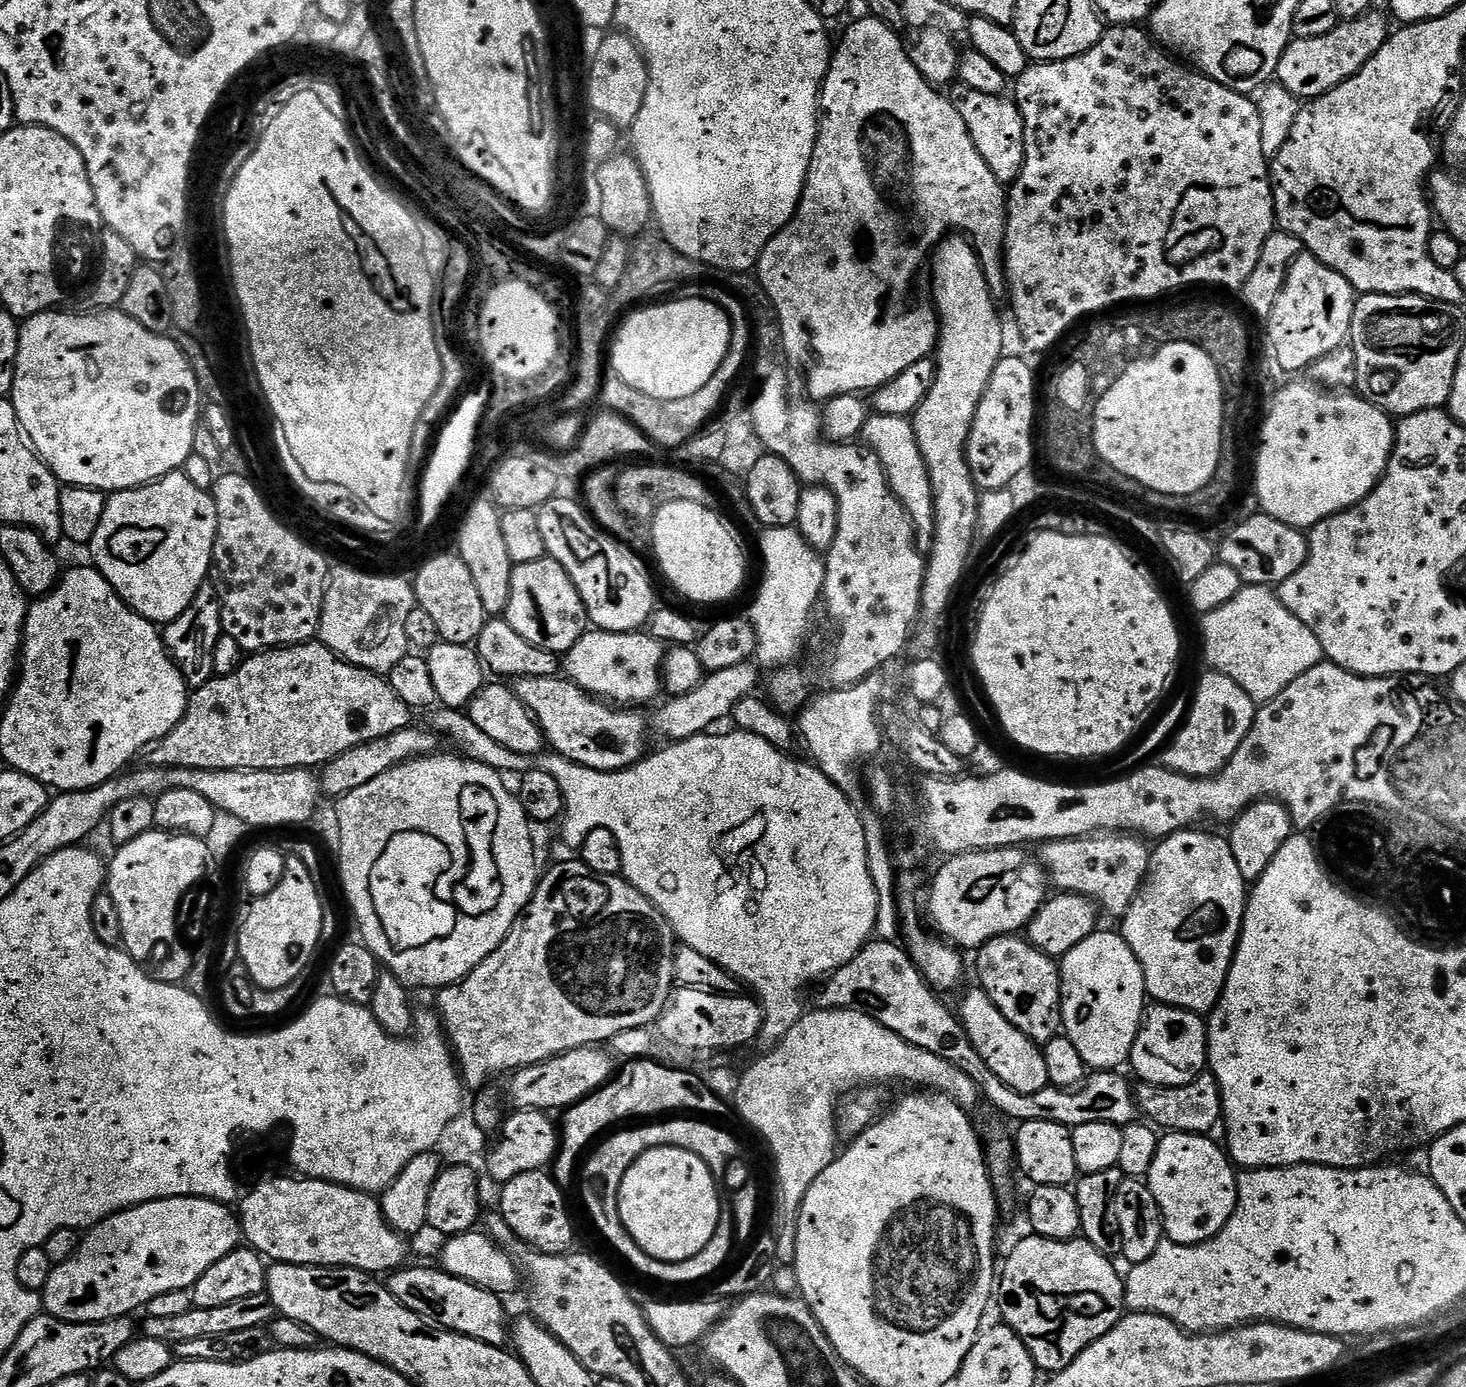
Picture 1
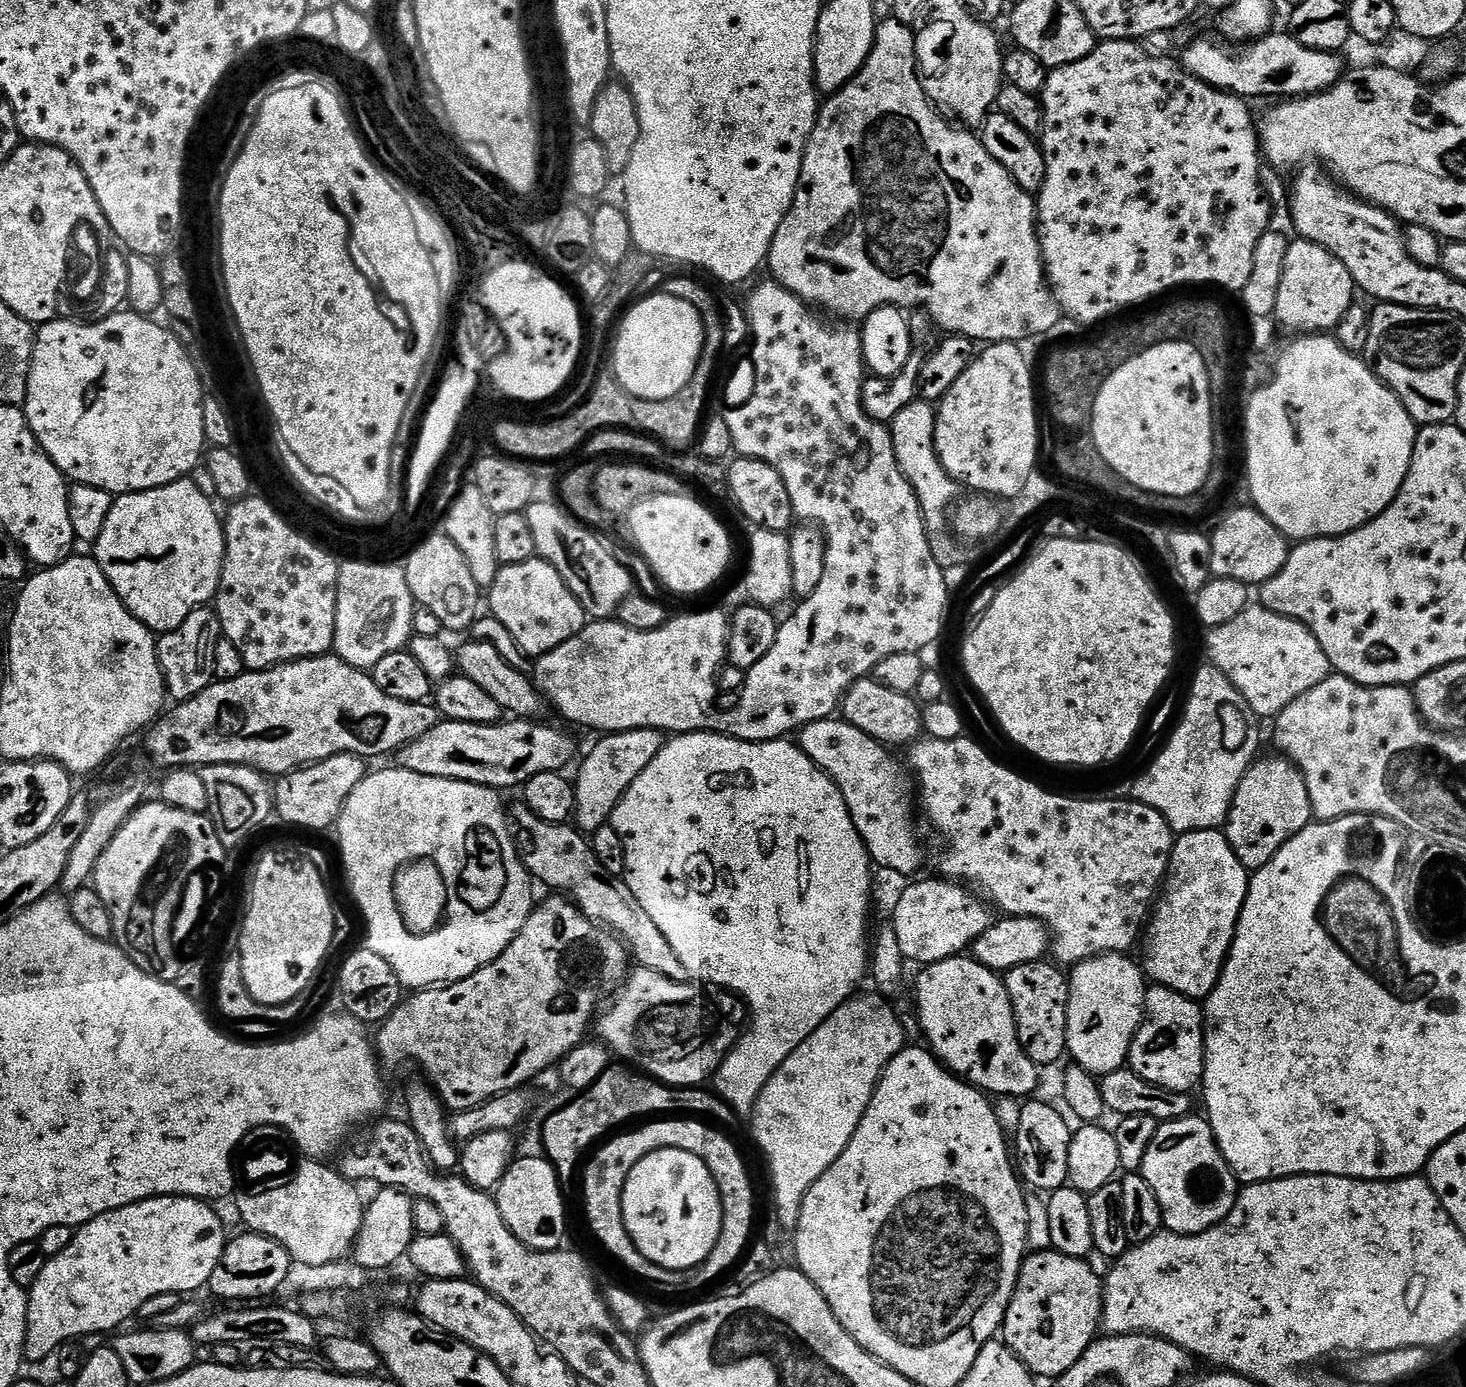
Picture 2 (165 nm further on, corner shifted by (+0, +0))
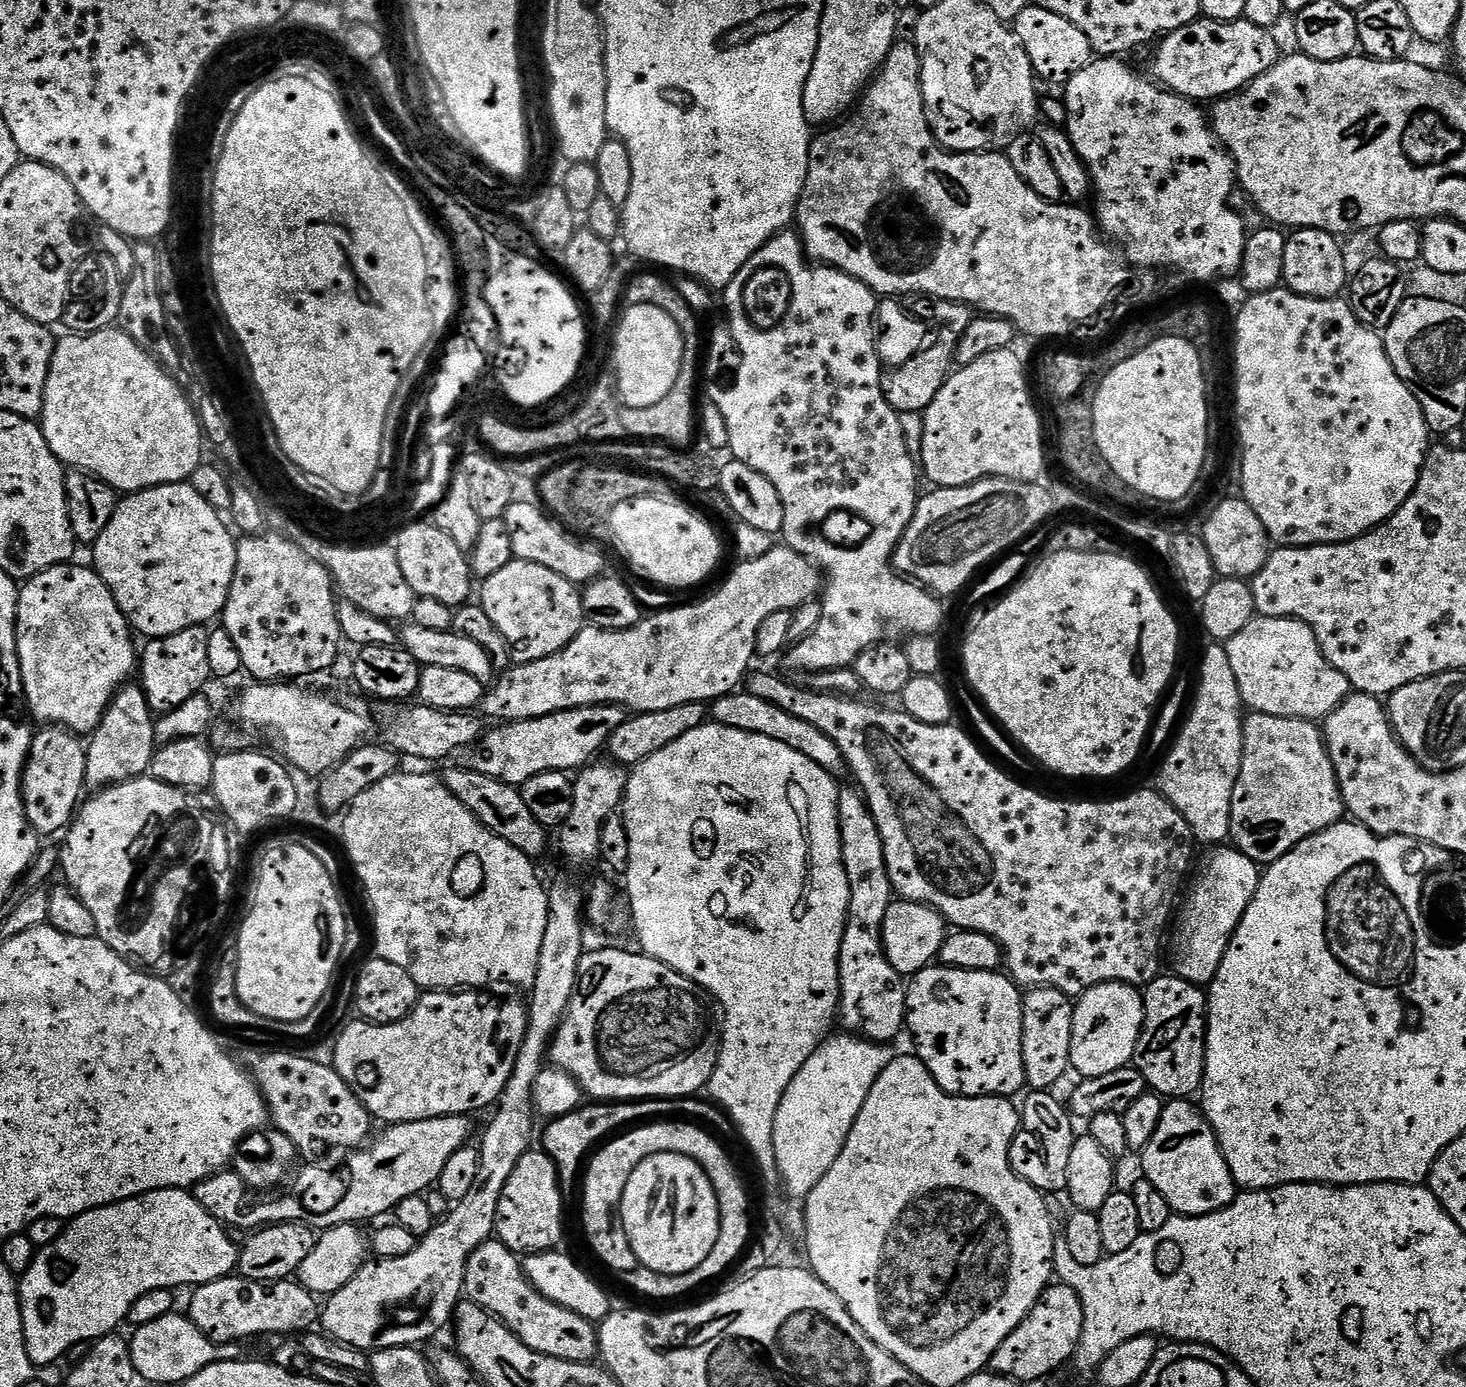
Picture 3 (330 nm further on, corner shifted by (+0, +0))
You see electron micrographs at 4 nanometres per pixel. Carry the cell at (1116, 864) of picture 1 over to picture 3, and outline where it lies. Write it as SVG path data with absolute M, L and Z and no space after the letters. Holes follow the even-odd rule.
M749 671L746 677L746 690L750 695L786 710L786 714L794 714L794 718L802 718L802 722L810 722L810 726L818 726L818 730L822 730L826 738L836 743L838 750L844 755L845 765L850 772L852 768L853 774L860 779L858 787L863 792L864 799L868 801L868 809L872 812L874 822L878 822L878 830L882 834L886 870L890 874L892 890L897 897L919 904L929 904L953 929L965 928L990 934L990 938L997 940L1004 949L1007 975L1025 989L1054 987L1065 992L1067 996L1078 998L1086 990L1106 982L1117 980L1123 984L1143 986L1161 975L1160 935L1164 931L1169 931L1170 921L1181 895L1180 883L1192 864L1192 844L1194 845L1194 837L1186 818L1182 818L1182 814L1178 814L1173 805L1164 804L1164 801L1154 795L1134 796L1123 803L1100 807L1056 804L1050 800L1043 800L1024 788L1008 783L1004 776L993 771L993 768L981 759L981 745L971 735L968 737L962 729L956 728L957 726L918 722L918 718L914 718L909 712L895 712L892 708L883 708L880 705L883 703L873 702L871 699L860 700L861 698L855 695L841 695L834 691L815 692L799 683L791 684L772 672L756 671Z

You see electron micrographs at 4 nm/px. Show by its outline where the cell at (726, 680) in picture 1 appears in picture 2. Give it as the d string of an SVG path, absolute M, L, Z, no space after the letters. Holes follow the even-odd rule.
M639 728L638 730L626 730L625 732L610 732L599 737L600 740L588 752L588 757L584 761L581 759L580 773L574 776L576 785L576 810L574 813L575 827L585 834L596 832L605 827L612 819L612 811L618 806L618 802L626 794L628 787L654 762L654 758L663 750L666 743L665 733L657 728Z

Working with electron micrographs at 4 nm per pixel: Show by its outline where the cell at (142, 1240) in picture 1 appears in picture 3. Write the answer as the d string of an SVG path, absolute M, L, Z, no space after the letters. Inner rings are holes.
M159 1188L153 1192L147 1192L144 1196L135 1196L132 1200L123 1200L117 1204L107 1204L101 1208L95 1208L67 1221L64 1226L64 1233L53 1244L37 1251L30 1270L26 1270L18 1280L24 1341L26 1342L26 1350L30 1354L30 1362L34 1366L52 1364L55 1360L62 1359L75 1344L85 1343L84 1345L87 1345L89 1342L101 1340L103 1336L113 1335L119 1329L116 1327L127 1321L130 1306L134 1306L134 1302L138 1302L138 1298L142 1298L142 1294L146 1294L150 1290L158 1290L159 1288L179 1290L179 1288L186 1287L187 1284L199 1286L206 1282L214 1282L223 1276L233 1275L240 1263L240 1248L228 1237L228 1232L229 1229L225 1225L218 1223L210 1214L206 1214L206 1210L202 1210L202 1206L196 1201L195 1195L191 1191L182 1188Z

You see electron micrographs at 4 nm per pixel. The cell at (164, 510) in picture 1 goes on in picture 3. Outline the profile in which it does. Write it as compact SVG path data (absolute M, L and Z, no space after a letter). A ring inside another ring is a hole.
M188 482L183 484L160 484L157 488L143 488L140 492L125 495L117 503L114 510L114 518L110 518L110 526L106 526L106 530L102 530L102 538L98 538L98 542L91 549L93 560L91 560L91 563L94 565L96 573L103 578L108 589L114 594L114 598L118 602L120 609L124 611L124 616L127 618L129 625L139 635L141 632L144 638L155 638L157 636L178 634L178 630L199 628L207 625L209 623L207 620L212 620L215 616L217 619L223 613L226 606L226 598L230 594L230 582L234 582L236 545L238 543L233 529L229 527L226 520L226 525L224 525L224 520L225 517L216 512L214 506L210 506L210 502L206 502L206 498L202 498L202 494L198 494L198 490L194 490L191 483Z

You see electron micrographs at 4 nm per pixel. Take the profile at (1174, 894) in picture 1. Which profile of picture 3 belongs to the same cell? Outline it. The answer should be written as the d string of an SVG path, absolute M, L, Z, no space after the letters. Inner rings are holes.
M1216 846L1209 852L1212 853L1204 869L1196 876L1196 885L1189 890L1188 897L1186 892L1179 905L1174 931L1171 933L1171 971L1186 982L1201 986L1211 984L1218 974L1218 966L1222 966L1222 958L1230 946L1232 935L1246 914L1248 903L1254 898L1262 875L1261 865L1246 858L1246 854L1234 846Z

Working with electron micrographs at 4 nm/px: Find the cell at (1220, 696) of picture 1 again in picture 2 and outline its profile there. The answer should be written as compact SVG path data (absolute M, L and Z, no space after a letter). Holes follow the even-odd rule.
M1200 672L1200 680L1196 680L1196 693L1192 700L1192 708L1188 708L1188 720L1184 720L1184 728L1176 732L1176 740L1172 740L1172 748L1156 760L1156 768L1136 784L1136 796L1145 800L1146 806L1158 810L1166 822L1170 822L1173 833L1183 834L1198 830L1223 829L1228 823L1228 815L1234 802L1234 794L1248 773L1248 767L1257 759L1256 751L1260 748L1261 721L1252 713L1246 698L1238 694L1238 690L1226 678L1226 674L1217 672Z

